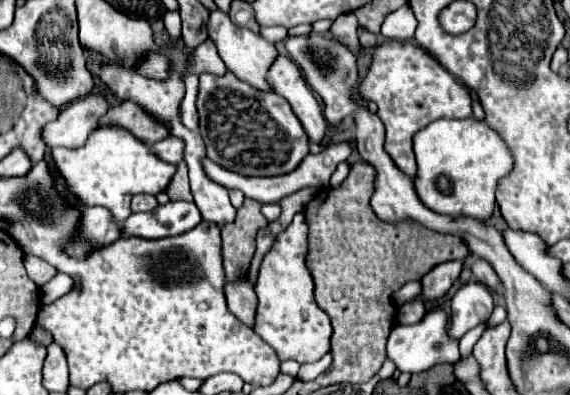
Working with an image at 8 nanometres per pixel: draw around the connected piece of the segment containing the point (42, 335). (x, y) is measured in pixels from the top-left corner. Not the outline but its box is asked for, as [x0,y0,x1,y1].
[28,326,53,346]

